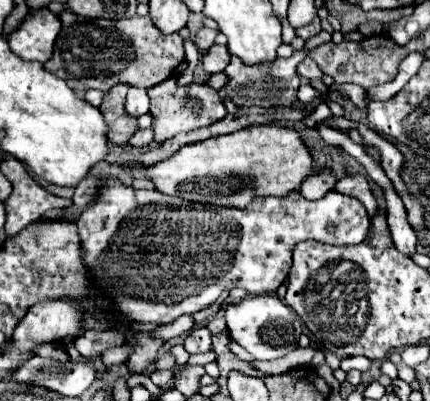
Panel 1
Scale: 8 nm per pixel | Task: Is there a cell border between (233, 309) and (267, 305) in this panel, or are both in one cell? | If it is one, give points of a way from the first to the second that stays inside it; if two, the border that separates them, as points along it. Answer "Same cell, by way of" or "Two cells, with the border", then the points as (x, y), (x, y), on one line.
Same cell, by way of (248, 313)

